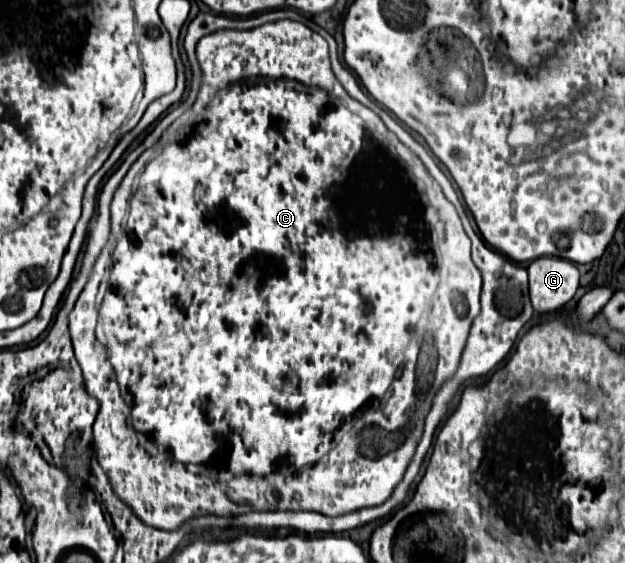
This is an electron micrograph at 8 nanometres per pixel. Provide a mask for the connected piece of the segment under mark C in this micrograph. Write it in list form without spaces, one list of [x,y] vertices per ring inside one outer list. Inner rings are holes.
[[[278,20],[278,22],[270,22],[270,24],[264,24],[264,26],[258,26],[258,28],[252,28],[252,30],[218,30],[218,32],[212,32],[208,36],[204,36],[200,42],[198,42],[198,48],[196,48],[196,56],[198,56],[198,62],[200,62],[200,68],[202,68],[202,86],[200,86],[200,92],[198,92],[198,98],[192,105],[190,110],[187,110],[184,115],[181,115],[176,121],[174,121],[170,127],[163,133],[159,141],[148,150],[144,151],[141,156],[133,163],[126,176],[122,180],[120,186],[116,190],[111,206],[111,227],[114,232],[114,220],[112,216],[122,216],[128,220],[126,222],[126,228],[122,230],[122,238],[118,238],[118,242],[112,242],[112,266],[110,266],[110,274],[108,274],[108,282],[110,282],[110,290],[104,294],[102,298],[102,304],[98,304],[96,296],[98,296],[98,288],[102,284],[102,278],[104,274],[102,272],[94,272],[94,267],[90,276],[92,276],[92,282],[87,282],[83,291],[81,292],[78,300],[76,301],[76,308],[72,310],[70,314],[70,334],[72,334],[72,344],[74,344],[74,352],[76,352],[76,360],[84,372],[84,382],[86,382],[86,390],[98,398],[100,402],[100,412],[96,416],[96,422],[94,422],[94,440],[96,440],[96,448],[98,448],[98,462],[100,466],[104,468],[104,472],[108,474],[110,478],[110,484],[114,488],[114,492],[120,496],[122,502],[126,502],[134,514],[146,522],[148,526],[154,526],[154,528],[160,528],[160,530],[178,530],[182,524],[186,524],[190,518],[196,518],[196,516],[206,516],[206,514],[214,514],[214,516],[224,516],[224,518],[230,518],[230,516],[240,516],[240,514],[248,514],[248,512],[266,512],[266,510],[308,510],[308,512],[320,512],[324,516],[340,516],[340,514],[346,514],[346,512],[354,512],[354,510],[360,510],[360,508],[368,508],[368,506],[378,506],[382,504],[394,490],[394,484],[398,484],[402,480],[402,474],[416,450],[416,442],[422,434],[422,426],[424,426],[424,418],[430,410],[430,404],[432,404],[432,396],[438,392],[438,388],[444,384],[446,378],[450,378],[450,374],[454,374],[456,366],[458,366],[458,358],[464,350],[464,344],[466,344],[466,338],[468,338],[468,332],[470,332],[470,322],[474,320],[474,316],[478,316],[478,310],[480,310],[480,294],[466,294],[466,290],[462,290],[462,286],[466,286],[466,280],[474,282],[474,286],[482,286],[482,278],[478,278],[478,268],[474,266],[472,258],[470,258],[470,238],[466,236],[466,232],[463,230],[461,220],[455,207],[445,198],[438,184],[430,176],[426,168],[422,166],[422,162],[418,162],[418,158],[414,158],[414,154],[410,154],[410,150],[406,150],[406,146],[402,146],[394,134],[390,134],[384,126],[382,126],[382,120],[372,112],[368,110],[366,106],[360,104],[360,102],[351,98],[343,86],[338,82],[334,76],[334,72],[330,70],[330,58],[328,58],[328,44],[326,40],[316,34],[314,30],[310,30],[308,26],[304,26],[302,22],[294,22],[294,20]],[[201,96],[202,98],[208,98],[208,96],[214,96],[212,102],[204,108],[204,112],[201,112]],[[420,200],[422,203],[422,210],[424,210],[424,221],[428,225],[431,239],[431,252],[433,255],[433,263],[430,262],[430,250],[428,250],[428,230],[426,230],[426,224],[418,218],[422,216],[422,210],[418,208],[420,206]],[[430,342],[434,346],[436,352],[420,352],[422,343]],[[290,372],[296,372],[298,376],[298,384],[288,382],[286,384],[286,376]],[[356,418],[362,418],[364,420],[364,428],[356,434],[356,440],[358,440],[358,452],[354,456],[330,456],[330,460],[326,464],[318,464],[322,460],[322,456],[326,456],[326,450],[330,450],[332,446],[332,438],[338,430],[350,430],[354,420]],[[270,474],[290,474],[290,476],[296,476],[290,480],[290,490],[278,490],[278,486],[274,486],[274,478],[270,478]]]

